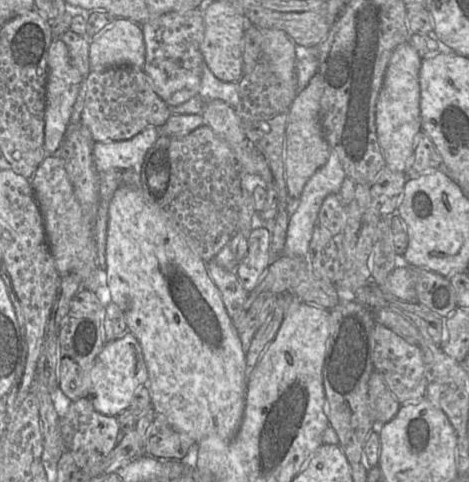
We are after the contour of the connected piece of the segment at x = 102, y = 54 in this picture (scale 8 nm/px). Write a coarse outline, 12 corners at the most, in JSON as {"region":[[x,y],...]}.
{"region":[[116,17],[91,39],[90,68],[141,69],[141,25]]}

